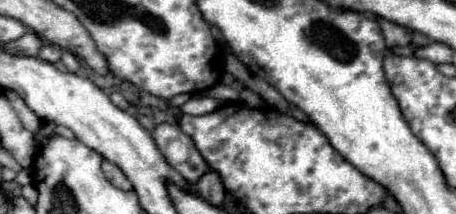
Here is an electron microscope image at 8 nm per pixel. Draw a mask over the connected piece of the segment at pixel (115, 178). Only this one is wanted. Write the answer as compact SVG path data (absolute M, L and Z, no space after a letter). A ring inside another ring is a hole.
M103 161L103 173L105 173L105 177L107 177L115 187L119 187L119 189L123 189L123 191L131 191L131 189L133 189L133 185L129 183L129 179L123 175L123 171L121 171L117 165L113 165L111 161Z

